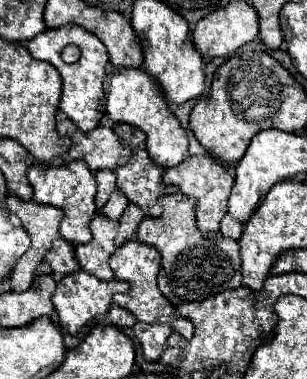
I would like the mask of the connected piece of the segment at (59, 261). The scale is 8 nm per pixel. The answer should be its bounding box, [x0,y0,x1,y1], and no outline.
[44,236,80,276]

